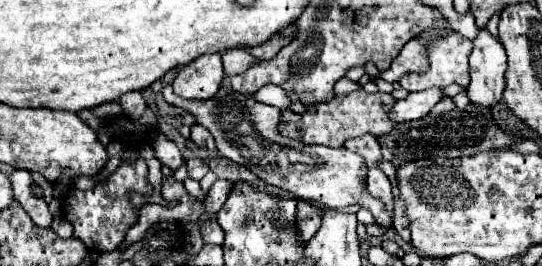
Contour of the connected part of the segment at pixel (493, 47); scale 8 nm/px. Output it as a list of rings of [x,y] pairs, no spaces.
[[[487,27],[479,29],[477,37],[473,39],[473,49],[469,55],[469,71],[471,71],[471,85],[467,87],[467,95],[471,103],[491,107],[503,95],[505,87],[505,73],[507,67],[507,53],[497,37],[493,37]]]

